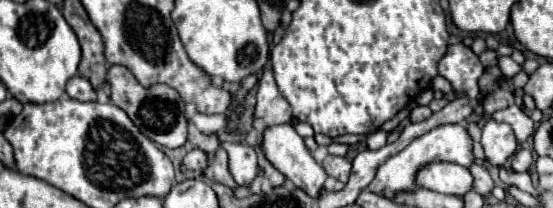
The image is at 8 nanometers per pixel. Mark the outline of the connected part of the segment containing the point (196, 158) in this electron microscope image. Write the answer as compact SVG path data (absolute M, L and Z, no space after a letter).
M192 149L186 157L184 157L184 167L190 171L204 171L210 165L208 155L202 149Z

